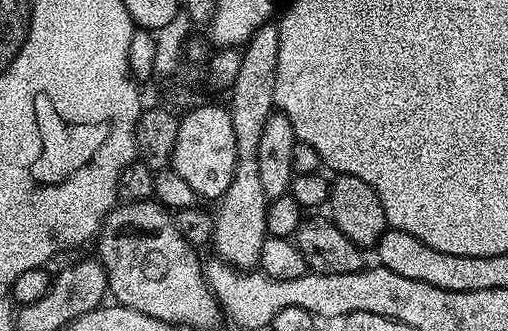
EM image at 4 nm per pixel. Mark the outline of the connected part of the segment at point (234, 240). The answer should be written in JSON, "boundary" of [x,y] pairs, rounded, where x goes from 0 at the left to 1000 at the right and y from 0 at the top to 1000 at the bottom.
{"boundary":[[[465,444],[465,508],[461,547],[429,607],[433,625],[421,637],[415,743],[425,743],[423,767],[443,782],[457,807],[496,813],[510,798],[516,740],[530,719],[524,692],[524,631],[530,598],[516,577],[508,535],[508,492],[496,492],[496,444]]]}

